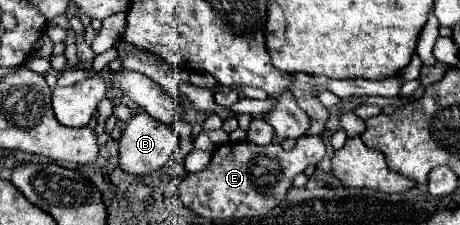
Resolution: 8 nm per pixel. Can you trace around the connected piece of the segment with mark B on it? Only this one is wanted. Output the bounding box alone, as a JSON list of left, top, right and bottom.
[119,112,177,176]

